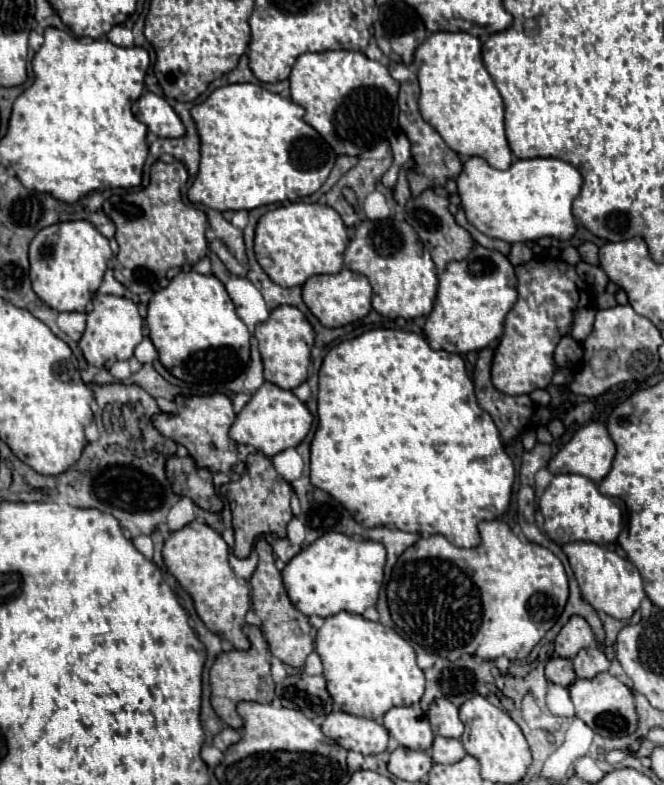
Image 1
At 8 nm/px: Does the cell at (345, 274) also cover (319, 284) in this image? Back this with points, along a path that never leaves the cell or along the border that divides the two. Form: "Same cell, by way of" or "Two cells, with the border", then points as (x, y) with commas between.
Same cell, by way of (331, 286)

